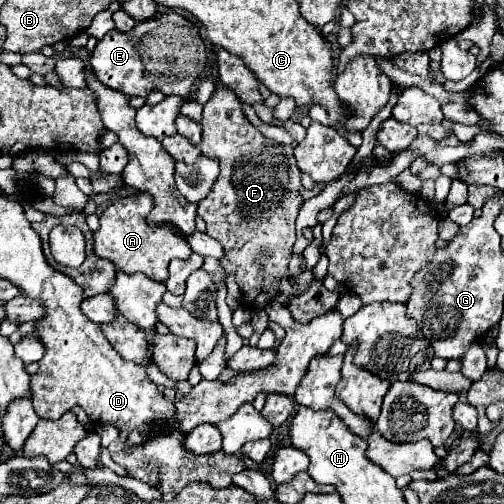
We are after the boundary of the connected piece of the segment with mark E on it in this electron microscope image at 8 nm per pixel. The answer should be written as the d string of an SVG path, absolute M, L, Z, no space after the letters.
M178 12L158 14L148 22L138 22L130 32L110 30L90 56L90 68L96 78L104 86L124 92L126 96L148 96L150 92L160 90L164 96L174 94L188 100L192 96L192 86L206 64L208 54L200 28Z

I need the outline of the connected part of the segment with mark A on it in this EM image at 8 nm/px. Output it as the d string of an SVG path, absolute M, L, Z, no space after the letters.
M148 192L132 194L114 200L100 216L100 230L94 234L94 252L110 260L118 270L128 274L142 272L152 280L164 282L168 278L168 264L172 258L188 258L192 254L186 238L180 238L172 226L148 226L146 216L152 210L152 196Z

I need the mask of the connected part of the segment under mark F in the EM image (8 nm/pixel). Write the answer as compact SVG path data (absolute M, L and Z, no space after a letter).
M218 86L214 96L204 104L200 124L202 124L200 150L204 156L220 160L220 176L214 182L210 194L204 200L200 200L198 214L204 218L208 236L218 240L224 248L224 258L220 258L220 266L224 268L224 276L236 278L236 284L240 286L242 292L240 306L250 312L254 312L254 308L262 310L280 294L280 282L288 274L292 246L296 242L294 222L304 202L298 192L302 182L300 168L296 166L294 158L294 148L262 136L262 132L246 120L236 94L222 86Z

